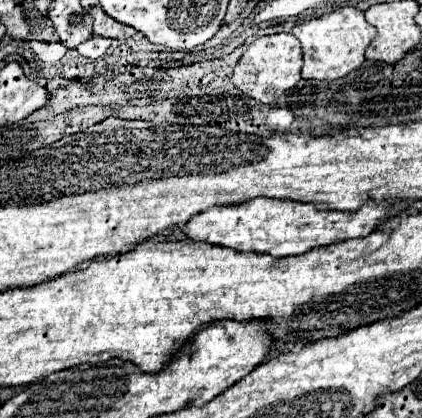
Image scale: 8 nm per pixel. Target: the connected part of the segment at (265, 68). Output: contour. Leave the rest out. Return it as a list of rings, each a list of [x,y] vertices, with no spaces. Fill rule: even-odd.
[[[277,33],[267,37],[257,37],[239,63],[235,65],[233,73],[233,85],[243,91],[245,95],[253,97],[261,103],[273,103],[277,97],[281,97],[287,89],[295,87],[295,83],[301,79],[301,45],[291,33]]]

